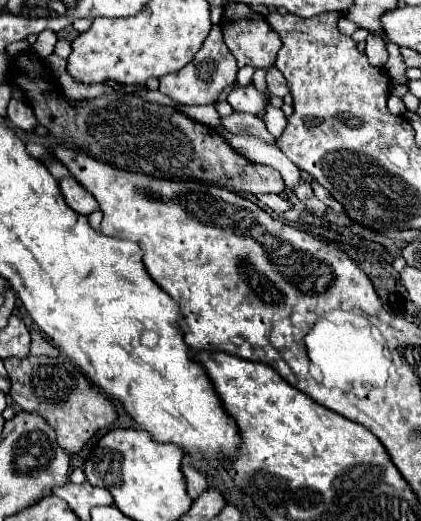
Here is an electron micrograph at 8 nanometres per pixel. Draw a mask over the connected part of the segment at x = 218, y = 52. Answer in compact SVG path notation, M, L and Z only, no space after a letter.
M213 25L209 37L203 41L201 49L195 53L195 57L177 73L171 73L163 79L159 79L161 87L159 91L171 99L175 99L181 105L213 105L221 91L235 83L237 77L237 63L235 57L231 57L231 51L227 51L227 45L223 41L223 33L219 25Z

